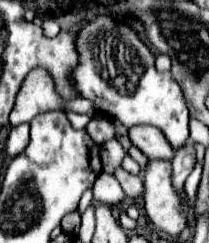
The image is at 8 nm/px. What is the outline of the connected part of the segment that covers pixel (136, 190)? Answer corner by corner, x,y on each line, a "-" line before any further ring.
117,169
115,171
115,179
119,181
121,189
125,191
125,195
129,199
135,199
135,197
139,197
143,193
143,179
141,179
141,175
129,175
127,171

